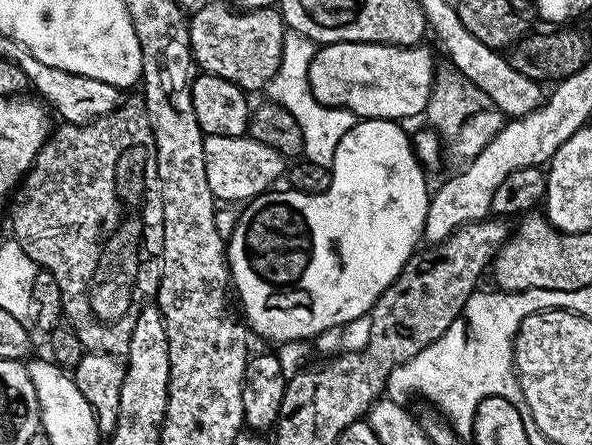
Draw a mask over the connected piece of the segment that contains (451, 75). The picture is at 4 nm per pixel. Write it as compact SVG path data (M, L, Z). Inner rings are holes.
M448 59L437 62L434 70L434 82L430 92L430 102L426 104L425 120L428 119L429 128L442 138L442 147L447 158L458 163L469 163L496 134L502 130L504 124L503 113L495 107L492 99L476 87L463 73Z

